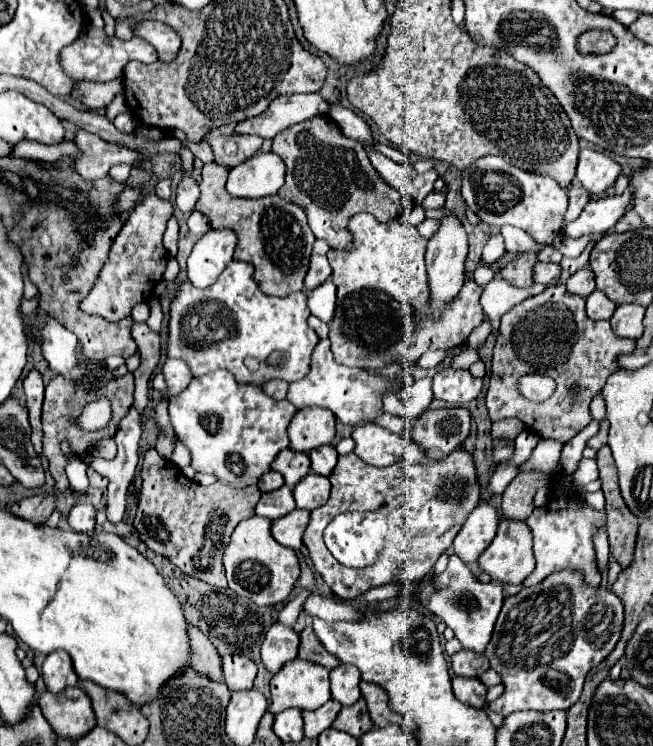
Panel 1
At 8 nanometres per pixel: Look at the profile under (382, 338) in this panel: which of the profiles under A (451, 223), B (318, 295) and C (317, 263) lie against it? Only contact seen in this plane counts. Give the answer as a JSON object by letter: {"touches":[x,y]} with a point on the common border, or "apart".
{"A":{"touches":[428,286]},"B":{"touches":[335,298]},"C":{"touches":[329,265]}}

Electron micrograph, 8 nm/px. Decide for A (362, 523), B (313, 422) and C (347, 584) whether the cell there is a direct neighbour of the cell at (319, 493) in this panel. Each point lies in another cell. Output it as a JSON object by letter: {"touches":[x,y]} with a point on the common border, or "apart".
{"A":"apart","B":"apart","C":{"touches":[328,497]}}

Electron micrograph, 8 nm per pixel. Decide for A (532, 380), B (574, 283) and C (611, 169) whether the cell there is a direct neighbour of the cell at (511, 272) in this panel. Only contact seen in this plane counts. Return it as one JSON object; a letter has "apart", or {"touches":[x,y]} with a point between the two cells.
{"A":"apart","B":"apart","C":"apart"}

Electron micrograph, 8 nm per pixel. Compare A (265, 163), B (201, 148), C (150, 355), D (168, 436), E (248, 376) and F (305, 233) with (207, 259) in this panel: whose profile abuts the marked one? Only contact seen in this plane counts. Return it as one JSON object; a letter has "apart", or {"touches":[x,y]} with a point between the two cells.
{"A":"apart","B":"apart","C":"apart","D":"apart","E":{"touches":[212,283]},"F":{"touches":[233,231]}}

